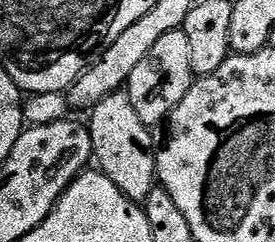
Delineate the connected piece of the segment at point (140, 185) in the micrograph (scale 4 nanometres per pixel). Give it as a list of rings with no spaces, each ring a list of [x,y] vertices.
[[[119,91],[108,95],[95,109],[89,110],[88,128],[92,135],[93,160],[98,161],[97,168],[129,201],[145,202],[146,196],[156,187],[154,151],[156,137],[151,126],[145,125],[132,107],[129,92]]]

